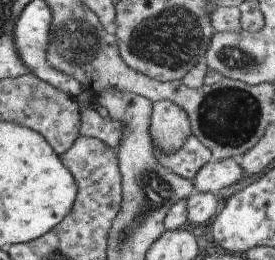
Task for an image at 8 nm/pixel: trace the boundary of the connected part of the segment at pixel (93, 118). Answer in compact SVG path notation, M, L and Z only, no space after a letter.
M74 99L78 111L80 111L80 127L78 127L78 136L88 137L90 139L98 139L100 143L108 145L114 151L120 147L120 139L124 135L124 123L120 123L118 119L110 119L100 117L90 106L78 103L78 99Z

